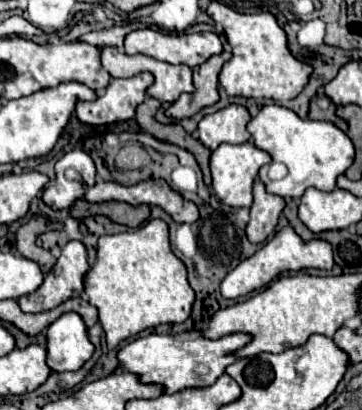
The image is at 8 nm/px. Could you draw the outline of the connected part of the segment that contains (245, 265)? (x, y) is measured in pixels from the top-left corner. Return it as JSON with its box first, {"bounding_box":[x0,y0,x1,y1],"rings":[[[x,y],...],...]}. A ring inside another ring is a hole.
{"bounding_box":[221,225,334,299],"rings":[[[287,225],[281,231],[277,231],[269,239],[269,243],[265,247],[261,247],[255,255],[241,261],[231,273],[227,273],[227,277],[221,281],[221,295],[225,299],[237,299],[241,295],[247,295],[251,291],[257,291],[257,289],[265,287],[271,279],[275,279],[281,273],[299,271],[299,269],[327,269],[329,271],[334,265],[334,253],[329,241],[325,241],[325,239],[303,241],[295,233],[293,227]]]}

